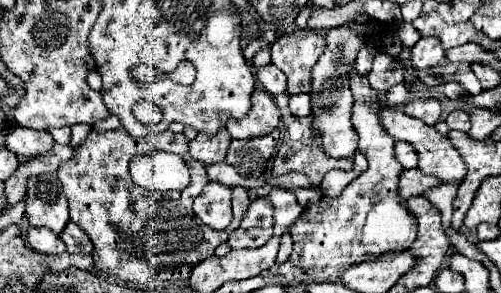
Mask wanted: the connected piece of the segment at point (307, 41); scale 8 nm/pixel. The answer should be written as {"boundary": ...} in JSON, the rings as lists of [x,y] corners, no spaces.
{"boundary":[[[311,29],[293,31],[271,45],[271,63],[277,65],[287,77],[287,93],[311,93],[311,67],[321,57],[325,45],[325,37],[321,33],[311,33]]]}

